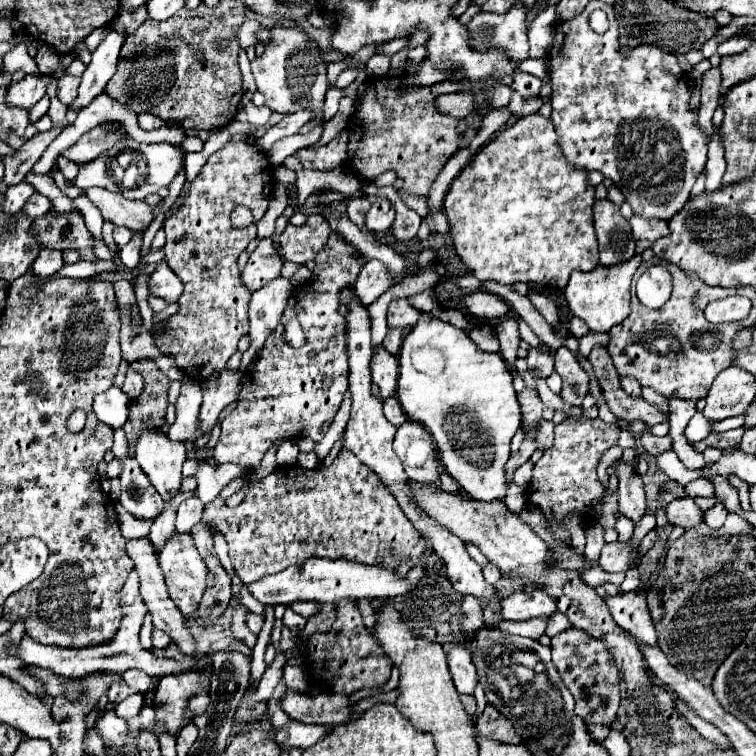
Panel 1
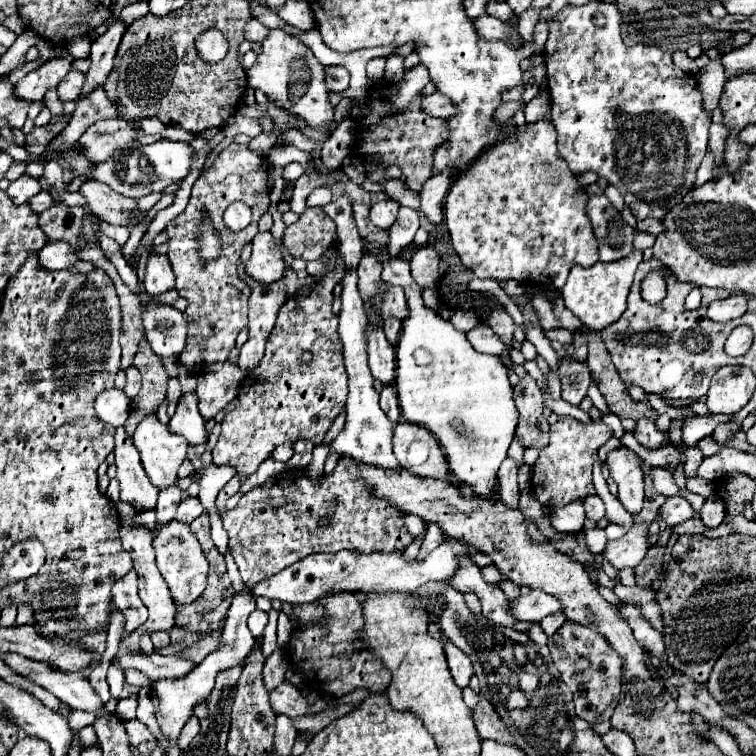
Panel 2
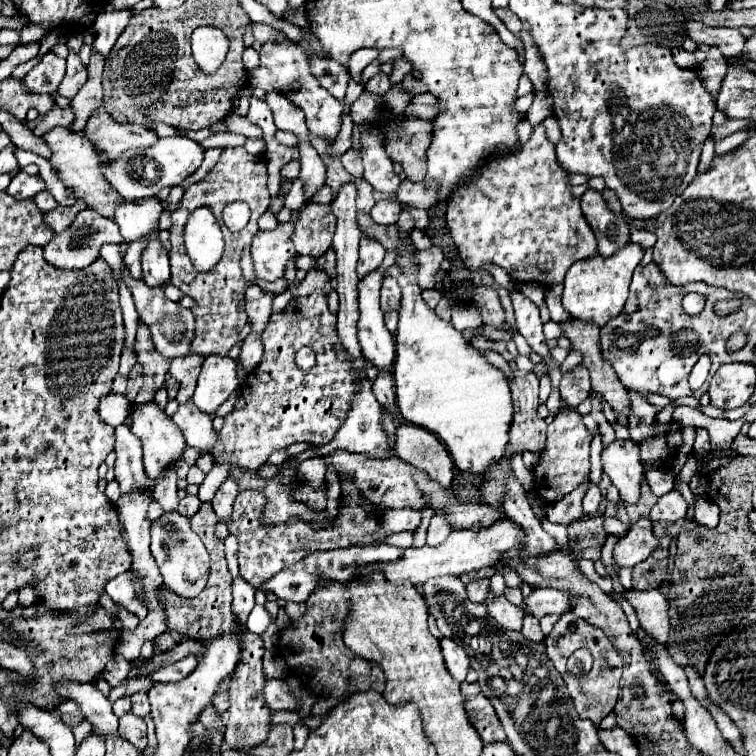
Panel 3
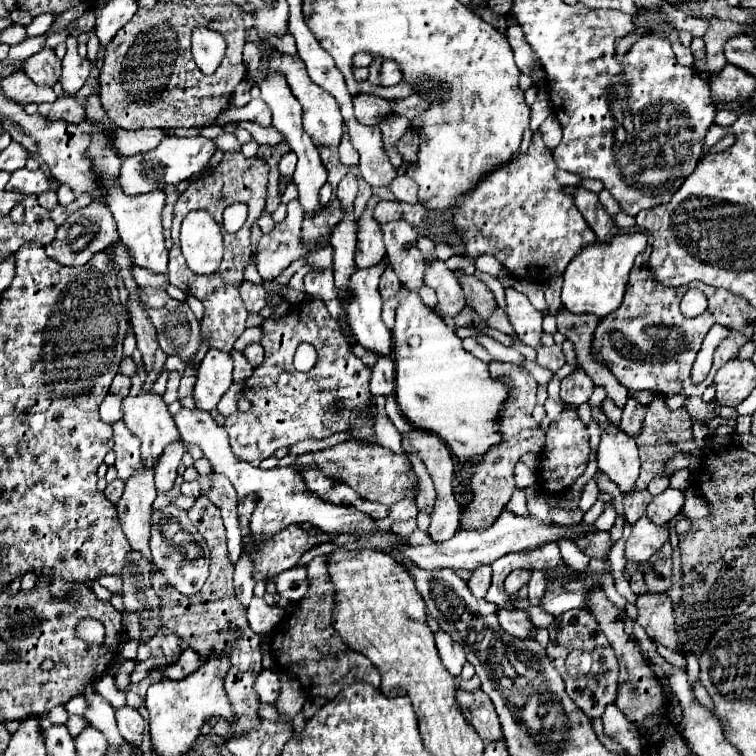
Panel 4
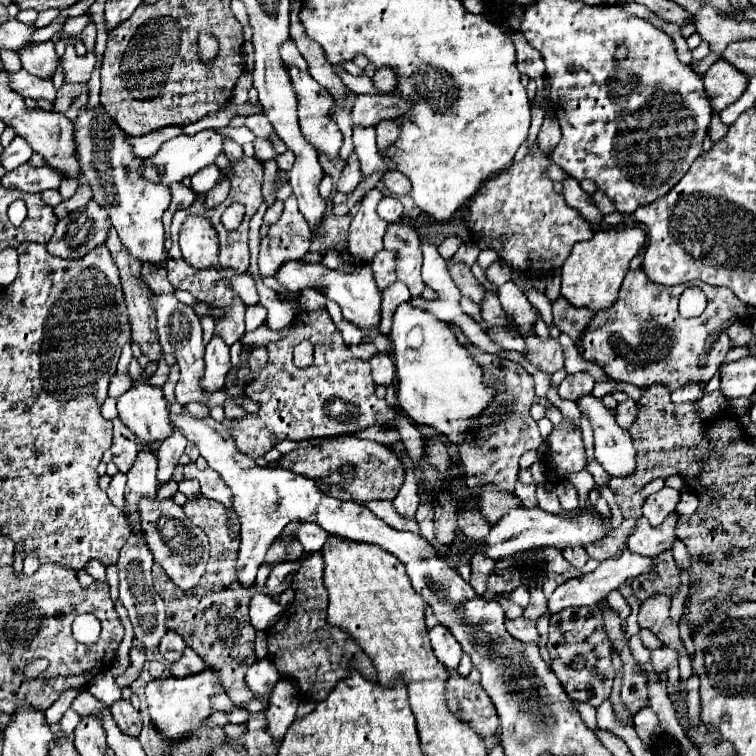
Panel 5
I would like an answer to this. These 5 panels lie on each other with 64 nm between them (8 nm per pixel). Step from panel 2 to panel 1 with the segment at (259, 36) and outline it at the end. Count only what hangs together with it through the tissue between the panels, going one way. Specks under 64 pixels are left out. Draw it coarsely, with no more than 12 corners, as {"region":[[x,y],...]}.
{"region":[[246,20],[238,30],[242,48],[256,44],[262,28],[256,20]]}

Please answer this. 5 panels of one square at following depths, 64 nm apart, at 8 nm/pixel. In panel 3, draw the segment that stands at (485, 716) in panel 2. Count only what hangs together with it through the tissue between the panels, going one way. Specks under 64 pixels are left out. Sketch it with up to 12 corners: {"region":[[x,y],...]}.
{"region":[[484,694],[464,702],[484,742],[506,742],[494,706]]}

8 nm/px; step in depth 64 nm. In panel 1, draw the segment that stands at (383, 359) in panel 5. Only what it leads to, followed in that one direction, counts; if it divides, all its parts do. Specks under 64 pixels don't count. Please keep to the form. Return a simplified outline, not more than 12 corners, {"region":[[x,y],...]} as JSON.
{"region":[[396,396],[382,402],[384,416],[394,426],[406,422]]}

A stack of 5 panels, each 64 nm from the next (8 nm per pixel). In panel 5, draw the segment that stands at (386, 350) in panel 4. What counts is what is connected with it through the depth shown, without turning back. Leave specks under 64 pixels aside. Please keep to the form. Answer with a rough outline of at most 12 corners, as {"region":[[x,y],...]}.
{"region":[[288,260],[274,278],[292,292],[316,288],[362,328],[380,322],[370,268],[342,274]]}

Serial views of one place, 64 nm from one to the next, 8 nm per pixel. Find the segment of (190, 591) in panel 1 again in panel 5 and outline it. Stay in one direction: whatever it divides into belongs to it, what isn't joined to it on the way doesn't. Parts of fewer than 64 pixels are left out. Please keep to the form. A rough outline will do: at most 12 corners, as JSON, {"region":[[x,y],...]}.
{"region":[[172,498],[138,502],[154,560],[178,588],[204,574],[210,544]]}

